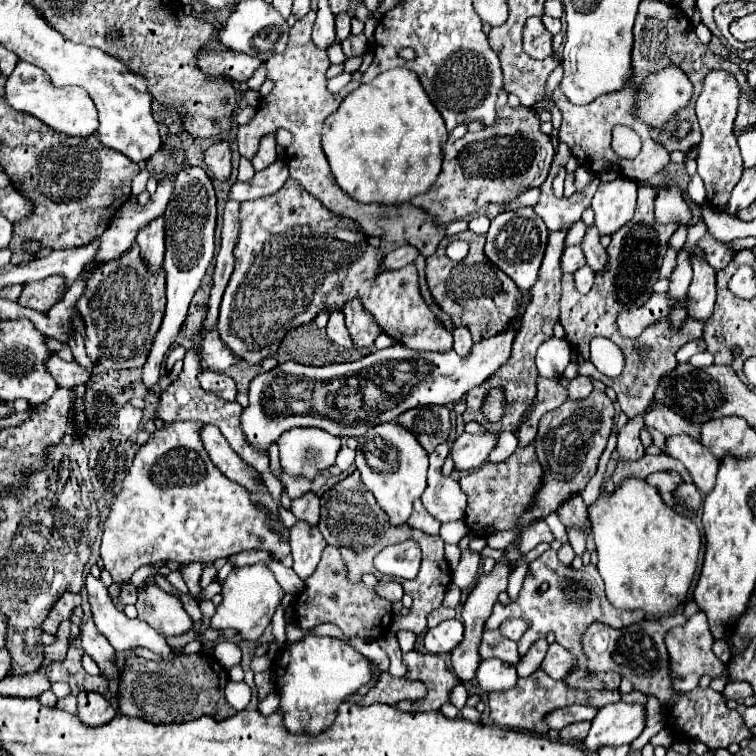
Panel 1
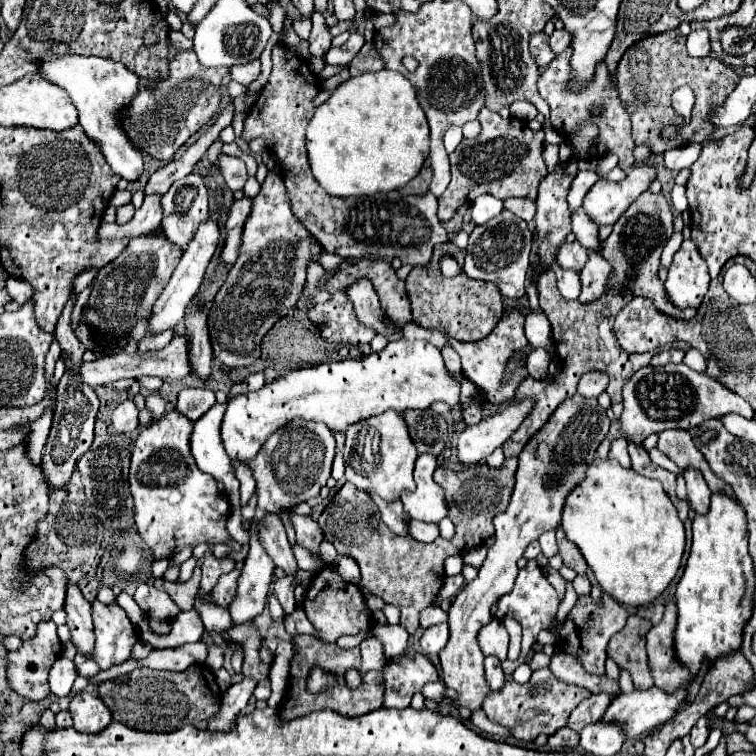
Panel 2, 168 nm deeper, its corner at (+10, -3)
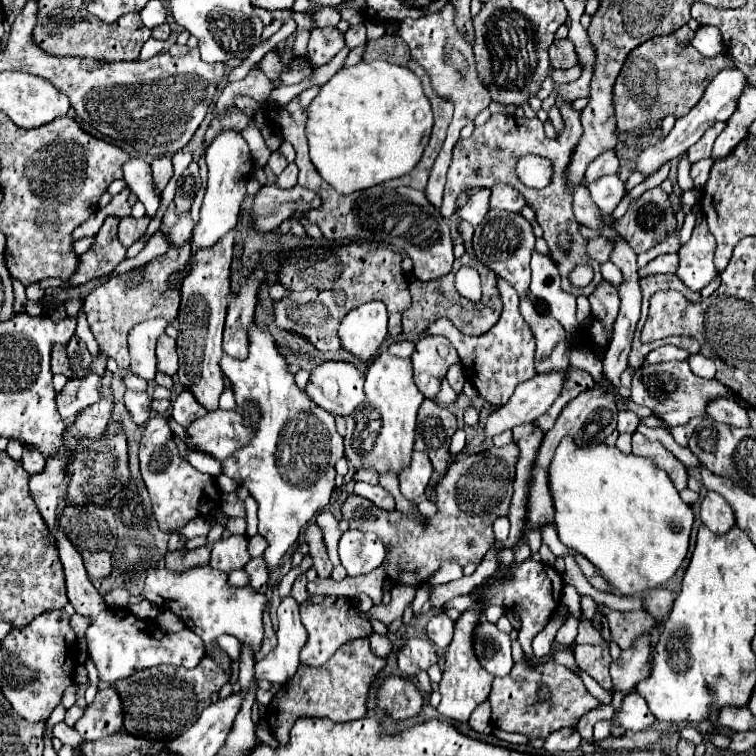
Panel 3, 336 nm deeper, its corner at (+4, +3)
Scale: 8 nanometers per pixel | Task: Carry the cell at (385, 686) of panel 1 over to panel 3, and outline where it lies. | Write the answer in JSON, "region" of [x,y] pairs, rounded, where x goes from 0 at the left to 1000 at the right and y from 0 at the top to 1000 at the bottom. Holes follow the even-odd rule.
{"region":[[[468,845],[447,858],[423,882],[394,882],[392,893],[373,906],[352,938],[352,951],[362,975],[370,983],[381,980],[381,970],[394,948],[434,948],[439,954],[468,954],[487,943],[487,919],[495,903],[495,874],[497,893],[508,885],[511,872],[489,864],[487,845]]]}

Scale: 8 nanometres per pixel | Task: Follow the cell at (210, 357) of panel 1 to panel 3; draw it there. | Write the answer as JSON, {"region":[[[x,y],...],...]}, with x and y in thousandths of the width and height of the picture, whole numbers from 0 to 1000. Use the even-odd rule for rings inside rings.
{"region":[[[222,443],[210,446],[206,456],[206,475],[209,475],[209,491],[220,496],[233,496],[235,491],[235,467],[233,467],[233,451]]]}

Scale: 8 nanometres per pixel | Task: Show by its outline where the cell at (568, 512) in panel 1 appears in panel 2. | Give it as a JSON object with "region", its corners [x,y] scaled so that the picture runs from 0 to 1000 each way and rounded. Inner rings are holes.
{"region":[[[738,700],[738,702],[735,702],[735,713],[738,713],[741,737],[743,737],[746,747],[749,747],[749,750],[754,750],[754,753],[759,753],[765,761],[775,761],[778,747],[775,747],[775,742],[772,742],[772,737],[770,737],[770,731],[765,729],[765,724],[759,724],[759,721],[746,710],[746,702],[743,702],[743,700]]]}

